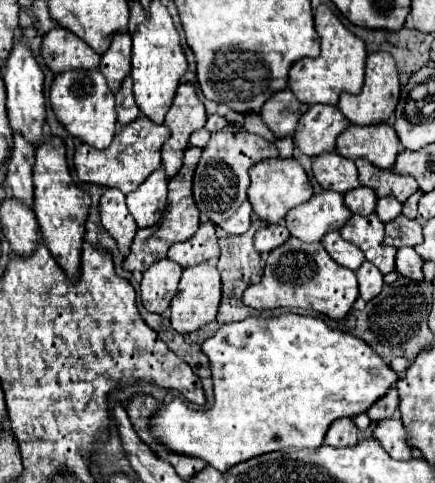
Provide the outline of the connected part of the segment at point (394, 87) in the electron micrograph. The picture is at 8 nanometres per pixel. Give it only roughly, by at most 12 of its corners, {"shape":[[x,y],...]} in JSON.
{"shape":[[371,53],[359,95],[339,97],[355,125],[385,123],[399,101],[399,73]]}

